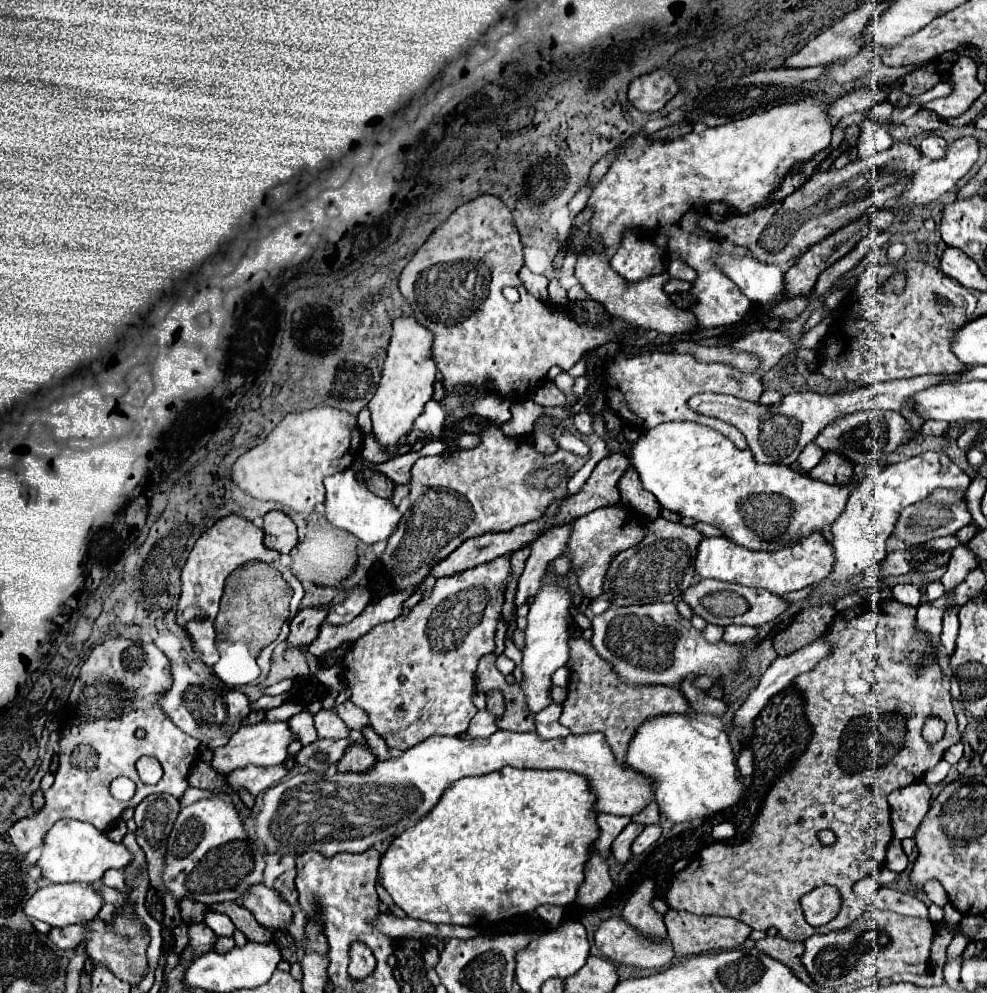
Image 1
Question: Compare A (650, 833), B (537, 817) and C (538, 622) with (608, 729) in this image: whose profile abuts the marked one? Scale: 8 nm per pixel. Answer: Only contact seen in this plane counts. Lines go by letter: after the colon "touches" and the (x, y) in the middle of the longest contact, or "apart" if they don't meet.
A: apart
B: apart
C: touches (567, 650)

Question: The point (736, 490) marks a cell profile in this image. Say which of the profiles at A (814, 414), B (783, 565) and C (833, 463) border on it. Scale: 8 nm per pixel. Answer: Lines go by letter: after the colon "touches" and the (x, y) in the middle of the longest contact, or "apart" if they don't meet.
A: touches (764, 463)
B: touches (771, 550)
C: touches (826, 481)

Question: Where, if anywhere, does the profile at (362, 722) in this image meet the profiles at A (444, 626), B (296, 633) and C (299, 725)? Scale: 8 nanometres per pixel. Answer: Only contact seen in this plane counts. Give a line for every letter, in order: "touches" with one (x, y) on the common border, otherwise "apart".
A: touches (362, 709)
B: apart
C: apart

